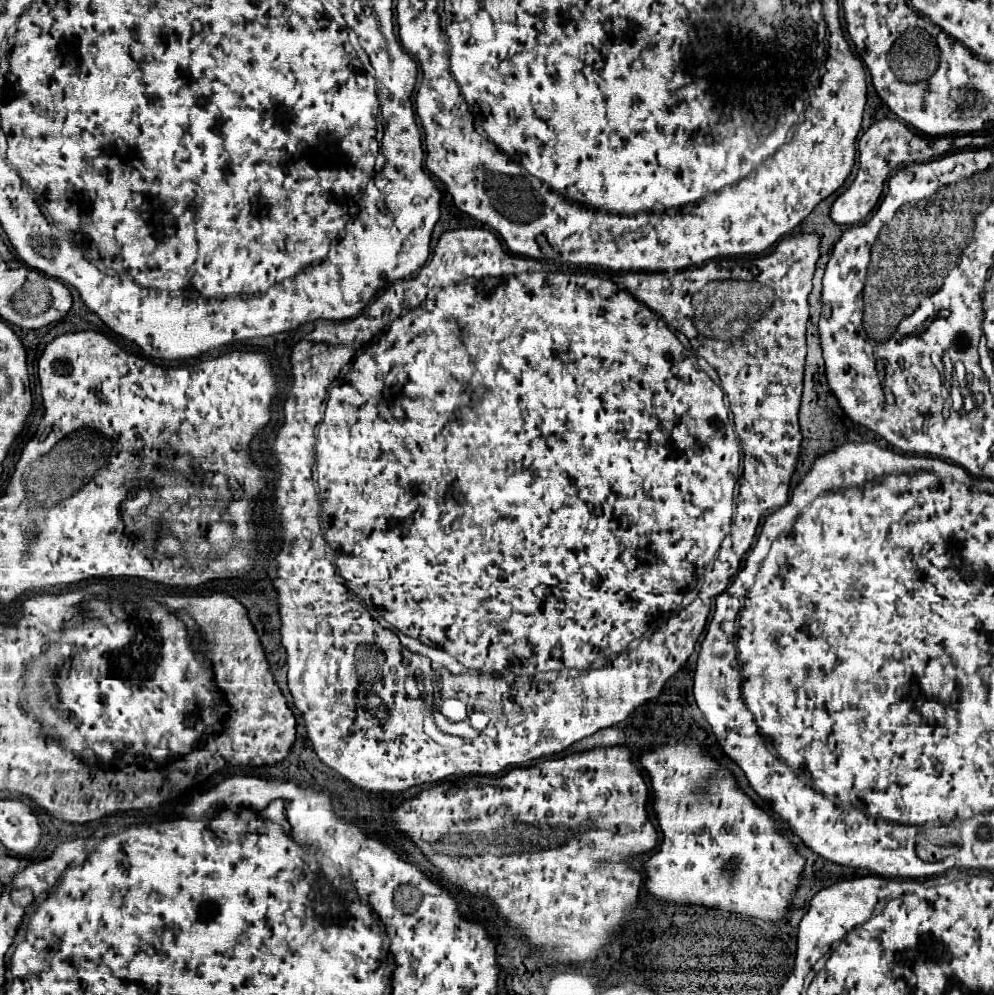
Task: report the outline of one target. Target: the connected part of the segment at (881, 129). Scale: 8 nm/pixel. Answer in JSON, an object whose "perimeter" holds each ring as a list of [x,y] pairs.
{"perimeter":[[[883,119],[873,123],[859,139],[859,171],[855,181],[835,199],[831,207],[833,221],[839,225],[853,225],[863,221],[871,213],[871,209],[877,205],[883,191],[883,183],[887,181],[893,169],[907,163],[923,163],[923,161],[937,159],[951,149],[951,141],[953,141],[951,137],[919,135],[911,131],[905,123],[893,121],[893,119]]]}

